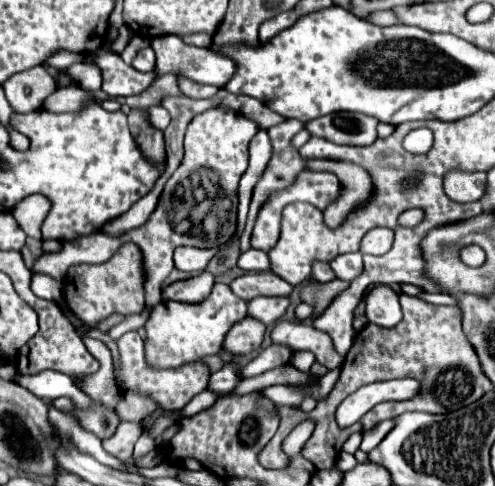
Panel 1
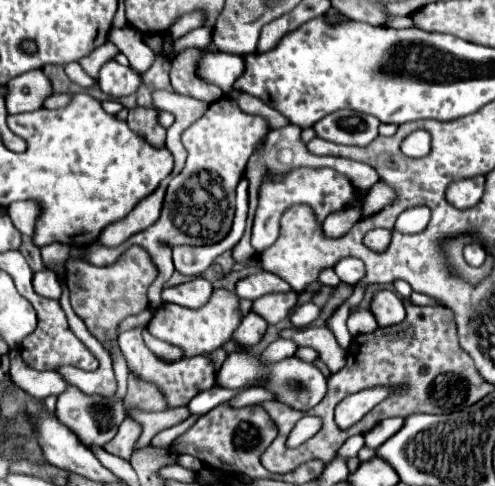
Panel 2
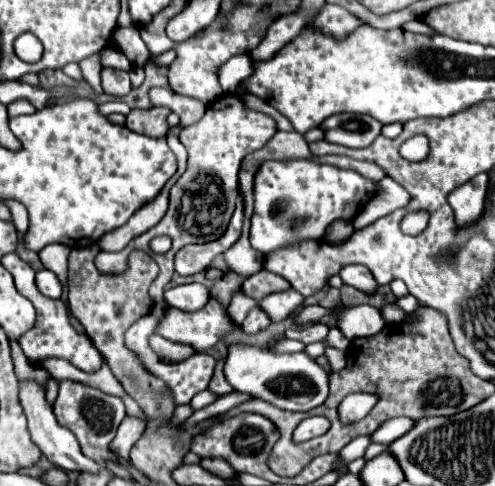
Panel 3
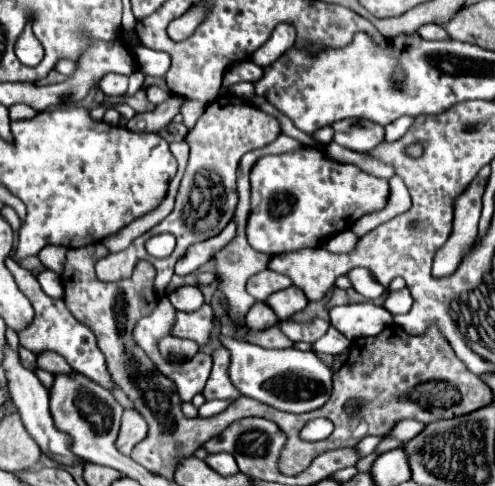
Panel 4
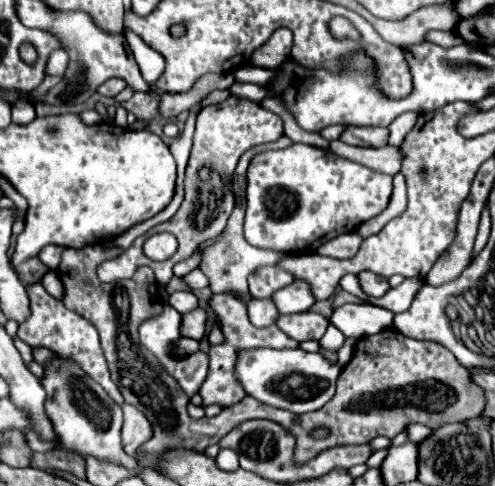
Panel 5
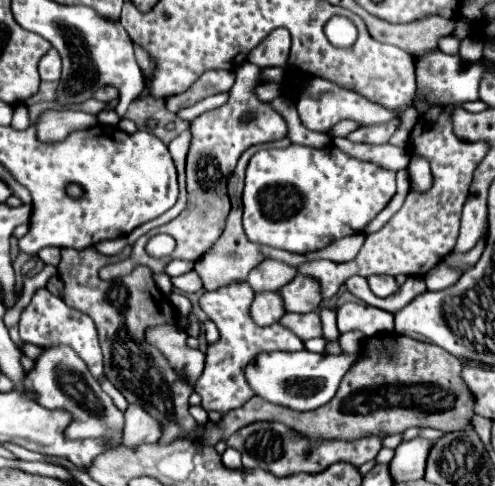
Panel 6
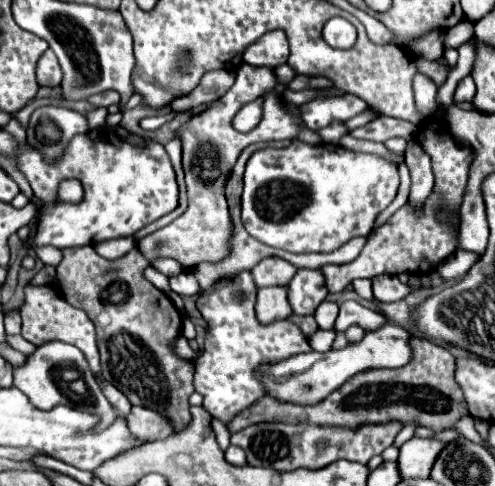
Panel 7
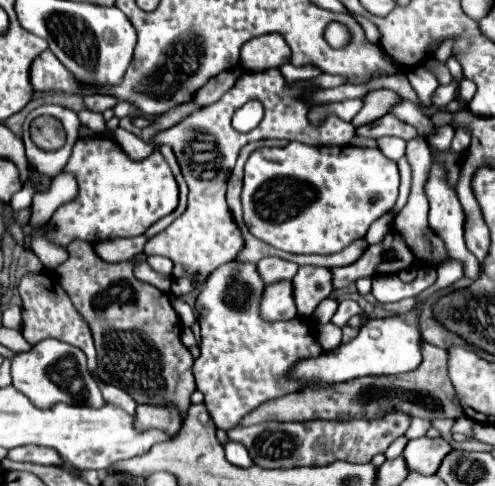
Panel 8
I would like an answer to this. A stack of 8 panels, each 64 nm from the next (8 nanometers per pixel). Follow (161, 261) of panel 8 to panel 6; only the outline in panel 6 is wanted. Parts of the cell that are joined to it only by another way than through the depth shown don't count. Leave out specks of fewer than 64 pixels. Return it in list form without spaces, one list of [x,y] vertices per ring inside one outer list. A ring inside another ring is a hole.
[[[172,260],[168,266],[166,266],[166,274],[176,278],[176,276],[182,276],[186,272],[190,272],[194,268],[194,262],[188,262],[188,260]]]

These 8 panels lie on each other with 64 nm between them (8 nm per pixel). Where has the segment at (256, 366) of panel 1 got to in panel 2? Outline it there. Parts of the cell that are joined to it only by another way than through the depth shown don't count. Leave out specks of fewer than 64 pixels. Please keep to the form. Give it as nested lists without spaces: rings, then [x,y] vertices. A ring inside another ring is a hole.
[[[278,338],[274,340],[260,356],[260,360],[264,364],[274,364],[274,362],[280,362],[280,360],[286,360],[290,356],[294,356],[296,352],[296,344],[292,344],[292,340],[284,340],[284,338]]]

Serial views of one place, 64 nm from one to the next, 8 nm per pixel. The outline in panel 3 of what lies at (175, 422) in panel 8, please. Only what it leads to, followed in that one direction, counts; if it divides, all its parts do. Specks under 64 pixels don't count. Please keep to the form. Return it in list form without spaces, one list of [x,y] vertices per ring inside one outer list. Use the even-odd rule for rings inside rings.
[[[126,416],[118,428],[116,438],[110,442],[110,450],[114,454],[118,454],[120,458],[128,458],[130,448],[140,440],[140,436],[144,434],[144,422],[138,418],[130,418]]]

